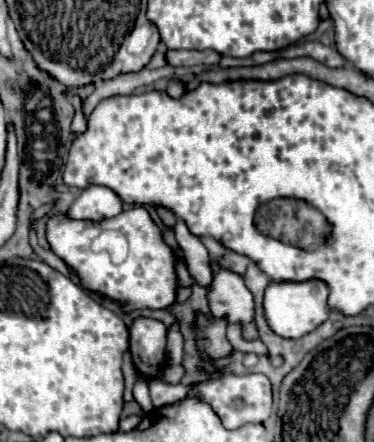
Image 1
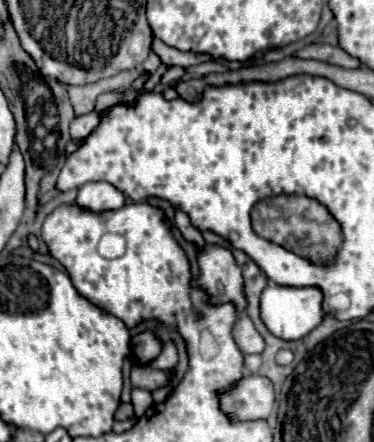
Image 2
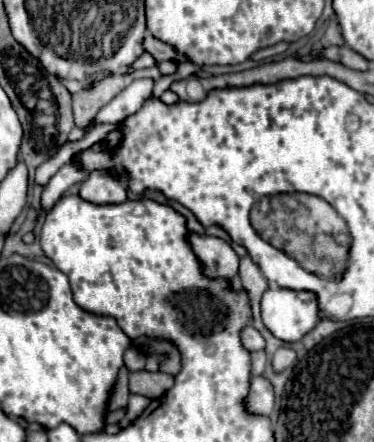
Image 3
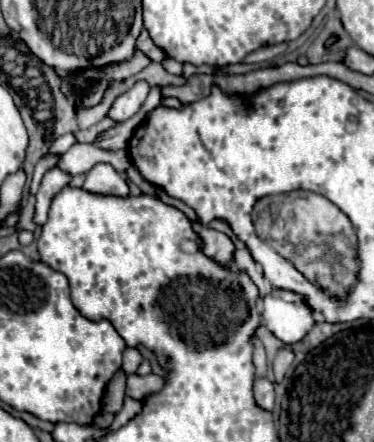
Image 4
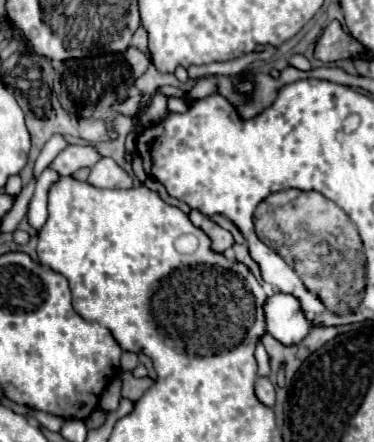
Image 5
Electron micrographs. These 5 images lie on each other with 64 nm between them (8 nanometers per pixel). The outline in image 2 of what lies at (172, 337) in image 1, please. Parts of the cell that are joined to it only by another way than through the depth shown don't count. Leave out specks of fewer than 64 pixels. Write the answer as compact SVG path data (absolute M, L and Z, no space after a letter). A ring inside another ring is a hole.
M169 341L164 344L162 354L154 362L150 362L150 366L160 368L160 370L170 370L176 366L176 362L178 362L178 350L176 350L176 344Z

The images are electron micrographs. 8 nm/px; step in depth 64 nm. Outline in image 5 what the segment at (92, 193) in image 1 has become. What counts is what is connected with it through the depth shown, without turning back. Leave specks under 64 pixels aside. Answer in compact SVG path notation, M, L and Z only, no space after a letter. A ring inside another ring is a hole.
M102 158L92 166L88 184L96 188L132 188L132 176L126 174L112 158Z

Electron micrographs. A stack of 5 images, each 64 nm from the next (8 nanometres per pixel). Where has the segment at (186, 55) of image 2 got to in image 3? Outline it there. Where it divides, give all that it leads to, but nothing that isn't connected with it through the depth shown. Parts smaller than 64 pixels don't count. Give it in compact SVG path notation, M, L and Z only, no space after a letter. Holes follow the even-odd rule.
M146 34L146 40L144 40L144 48L146 52L150 52L156 62L162 62L162 60L172 60L172 62L188 62L188 58L180 52L176 52L176 48L164 44L162 40L156 40L152 34Z

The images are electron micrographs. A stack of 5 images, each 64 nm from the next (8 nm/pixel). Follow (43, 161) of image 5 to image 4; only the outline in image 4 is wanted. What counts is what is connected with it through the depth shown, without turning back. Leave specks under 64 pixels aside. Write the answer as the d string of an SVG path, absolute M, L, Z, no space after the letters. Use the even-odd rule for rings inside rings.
M64 134L64 136L60 136L60 138L56 138L56 140L52 142L50 152L52 152L52 154L64 154L74 142L76 142L76 136L74 136L74 134Z

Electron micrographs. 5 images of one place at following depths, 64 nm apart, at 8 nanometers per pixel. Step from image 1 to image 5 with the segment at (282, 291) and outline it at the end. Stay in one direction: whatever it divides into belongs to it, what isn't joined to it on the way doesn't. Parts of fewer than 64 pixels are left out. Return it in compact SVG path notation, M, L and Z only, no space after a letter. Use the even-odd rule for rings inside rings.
M272 294L264 304L264 316L266 330L286 346L302 342L312 330L312 324L308 324L308 318L300 308L300 302L292 294Z

